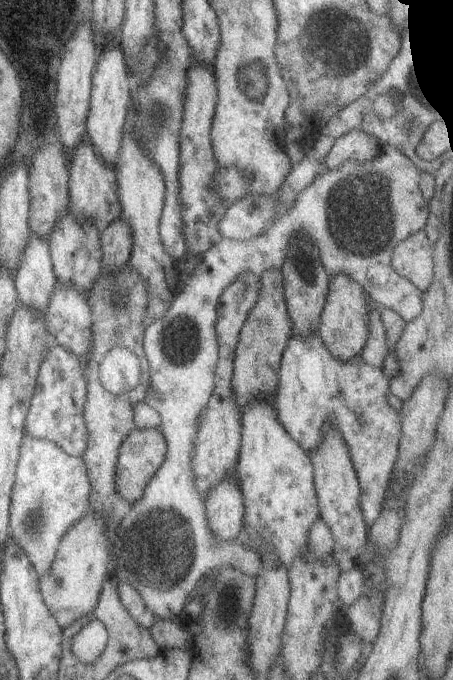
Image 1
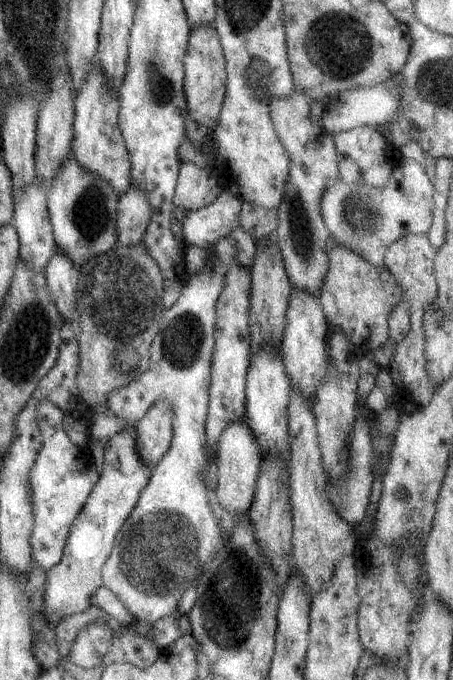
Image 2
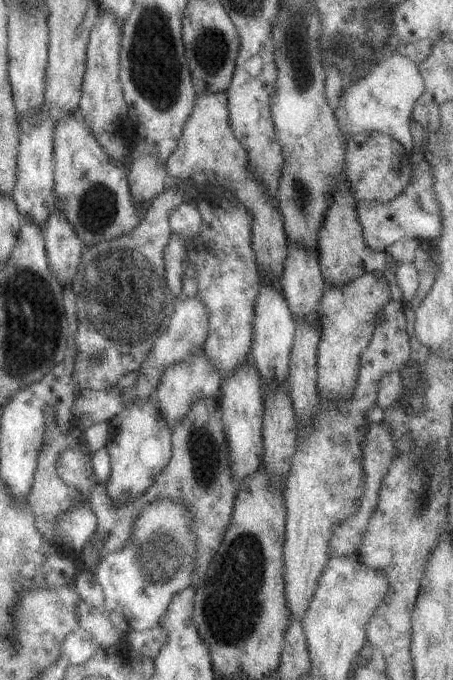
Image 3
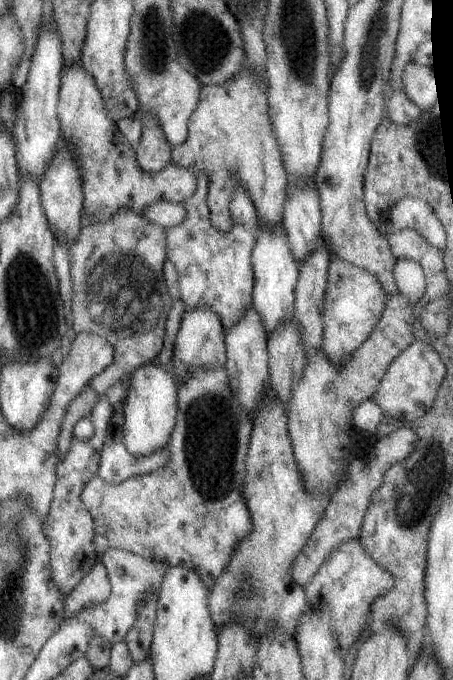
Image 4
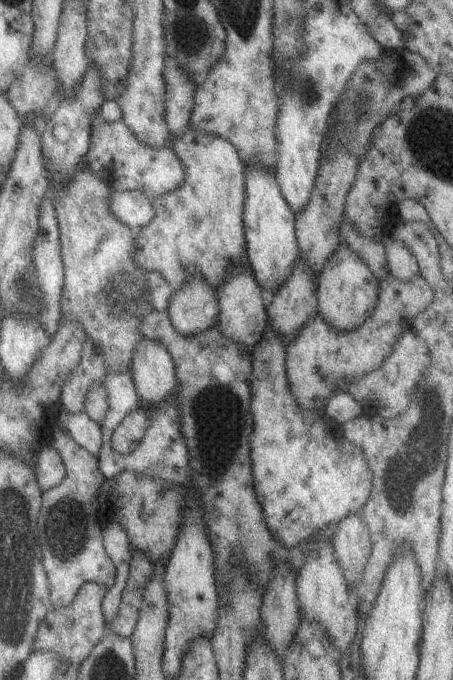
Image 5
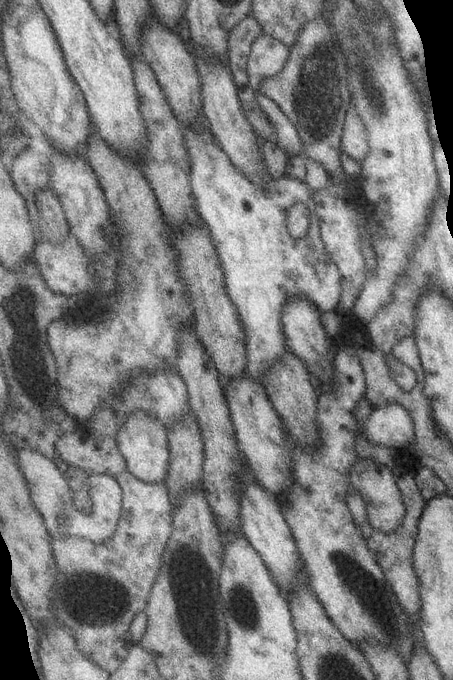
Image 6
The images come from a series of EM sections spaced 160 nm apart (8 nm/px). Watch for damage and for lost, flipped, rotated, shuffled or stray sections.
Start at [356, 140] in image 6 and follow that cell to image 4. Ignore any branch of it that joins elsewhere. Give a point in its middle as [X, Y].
[81, 406]

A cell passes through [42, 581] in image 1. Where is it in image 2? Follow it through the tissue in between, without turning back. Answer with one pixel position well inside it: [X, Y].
[69, 587]

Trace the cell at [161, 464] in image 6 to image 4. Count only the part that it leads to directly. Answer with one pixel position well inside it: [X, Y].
[353, 302]

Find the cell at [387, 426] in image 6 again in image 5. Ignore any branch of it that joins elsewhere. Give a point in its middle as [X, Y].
[133, 208]

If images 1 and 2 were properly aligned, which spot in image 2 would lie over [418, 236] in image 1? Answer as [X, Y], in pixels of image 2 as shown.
[418, 236]

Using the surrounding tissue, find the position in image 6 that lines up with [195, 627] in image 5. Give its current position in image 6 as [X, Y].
[159, 59]

